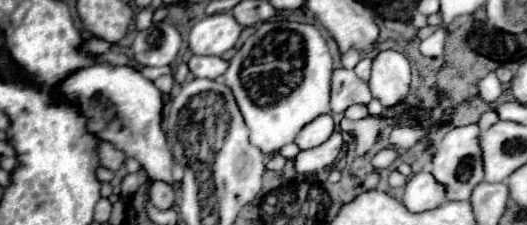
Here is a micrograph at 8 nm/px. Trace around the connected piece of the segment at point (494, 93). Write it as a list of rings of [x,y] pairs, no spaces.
[[[491,72],[485,78],[481,78],[481,82],[477,84],[477,98],[481,98],[483,102],[495,102],[499,96],[503,94],[503,86],[499,84],[497,76]]]

